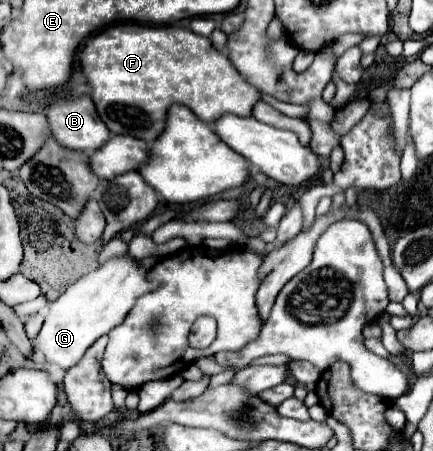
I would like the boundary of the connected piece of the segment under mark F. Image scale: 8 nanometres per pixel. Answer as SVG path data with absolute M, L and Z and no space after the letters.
M110 24L84 42L78 60L108 130L136 136L148 144L162 132L170 104L184 104L196 116L214 122L226 112L250 116L252 106L260 100L260 92L240 76L228 56L218 52L208 38L180 26Z

